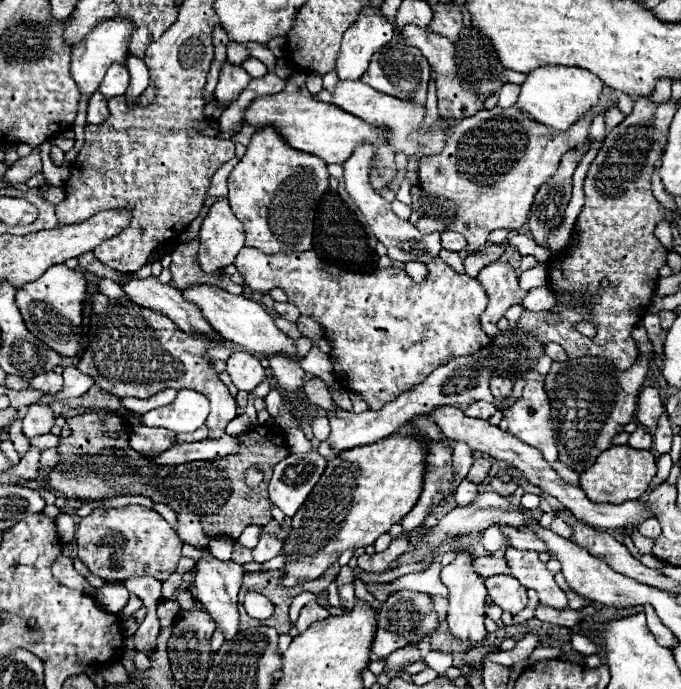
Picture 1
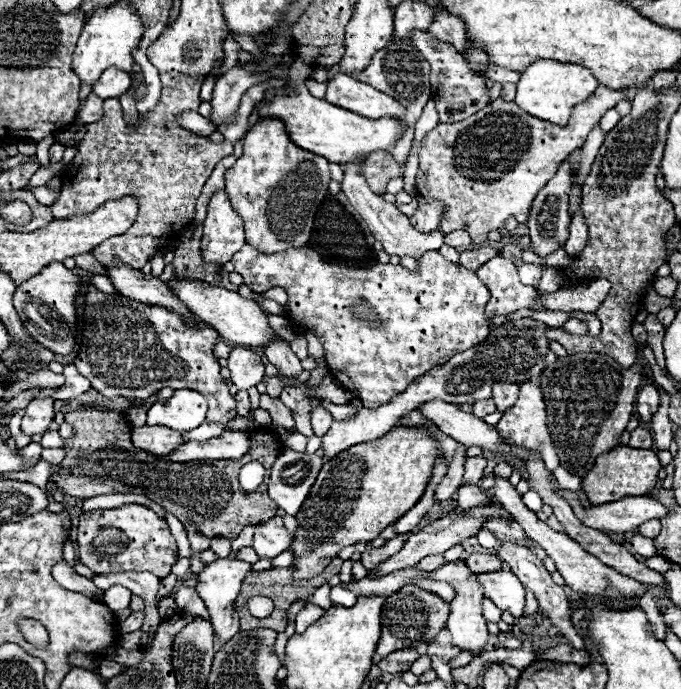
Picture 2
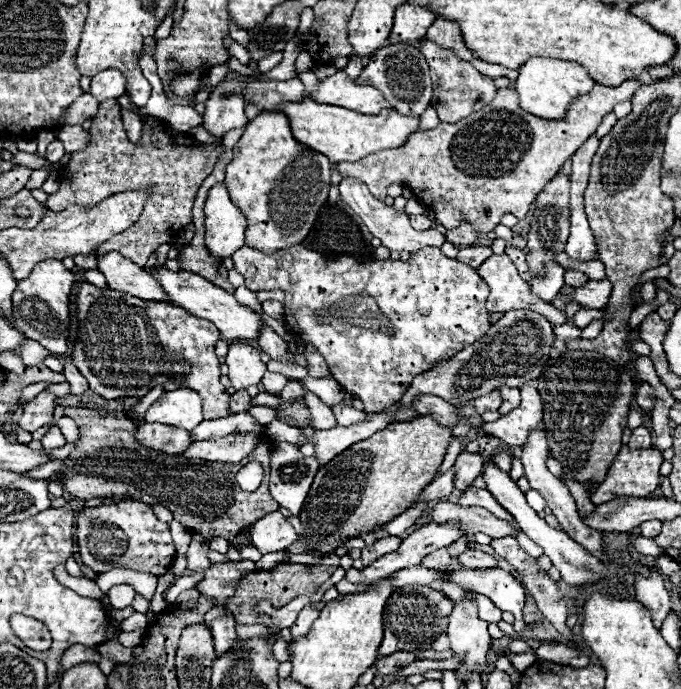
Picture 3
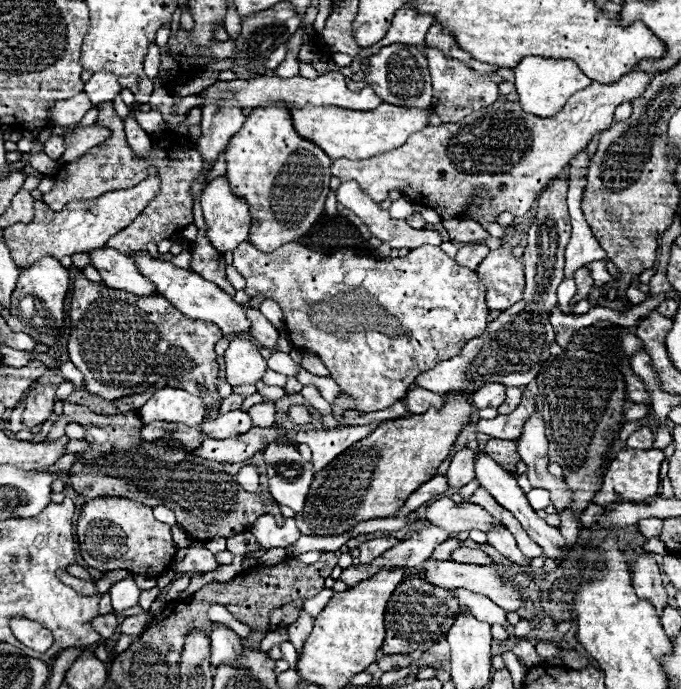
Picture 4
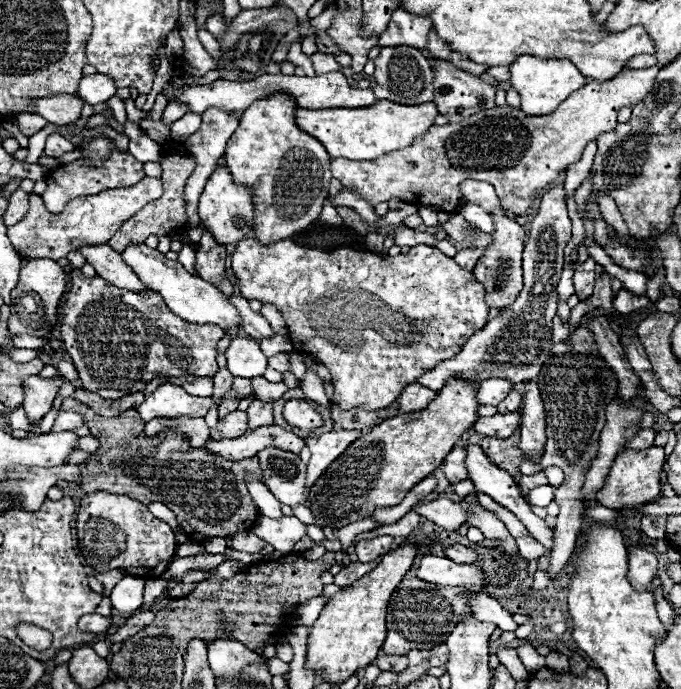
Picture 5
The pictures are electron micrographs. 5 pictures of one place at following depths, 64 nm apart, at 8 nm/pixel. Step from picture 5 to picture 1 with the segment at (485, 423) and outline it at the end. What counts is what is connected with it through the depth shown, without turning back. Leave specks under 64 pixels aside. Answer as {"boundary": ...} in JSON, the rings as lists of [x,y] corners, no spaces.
{"boundary":[[[528,380],[522,398],[512,408],[502,410],[502,414],[502,430],[542,450],[548,462],[558,458],[556,436],[550,426],[550,402],[546,398],[542,380]]]}

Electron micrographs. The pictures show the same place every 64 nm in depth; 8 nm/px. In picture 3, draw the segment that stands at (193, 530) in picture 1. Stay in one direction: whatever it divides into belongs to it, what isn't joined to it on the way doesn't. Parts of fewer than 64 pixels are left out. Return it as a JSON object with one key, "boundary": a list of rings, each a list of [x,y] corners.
{"boundary":[[[192,538],[190,548],[186,552],[190,572],[206,572],[210,568],[210,560],[206,558],[208,550],[210,548],[206,546],[206,538]]]}

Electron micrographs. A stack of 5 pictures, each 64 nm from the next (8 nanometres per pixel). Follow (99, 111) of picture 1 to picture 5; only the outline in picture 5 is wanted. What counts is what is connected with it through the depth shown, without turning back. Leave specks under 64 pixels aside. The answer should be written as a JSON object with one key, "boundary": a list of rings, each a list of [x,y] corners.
{"boundary":[[[58,94],[34,100],[36,114],[44,116],[50,124],[56,126],[66,126],[76,122],[82,114],[84,104],[86,102],[82,102],[82,98],[76,98],[76,94]]]}

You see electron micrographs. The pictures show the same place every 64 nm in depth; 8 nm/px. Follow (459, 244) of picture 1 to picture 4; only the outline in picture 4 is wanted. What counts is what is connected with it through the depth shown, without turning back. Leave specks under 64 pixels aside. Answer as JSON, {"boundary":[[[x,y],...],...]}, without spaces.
{"boundary":[[[453,218],[450,220],[442,219],[441,222],[448,234],[450,234],[450,240],[454,240],[454,242],[480,242],[480,240],[490,236],[474,220],[458,220],[458,218]]]}

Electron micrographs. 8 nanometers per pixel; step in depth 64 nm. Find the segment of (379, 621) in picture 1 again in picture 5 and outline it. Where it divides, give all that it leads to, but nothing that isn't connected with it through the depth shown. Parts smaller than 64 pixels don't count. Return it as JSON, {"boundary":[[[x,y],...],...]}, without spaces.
{"boundary":[[[404,578],[394,590],[388,604],[388,636],[384,640],[384,654],[404,656],[410,650],[432,650],[434,646],[446,642],[446,636],[464,618],[472,616],[466,602],[466,590],[456,586],[436,586],[432,582],[422,582],[420,578]]]}

